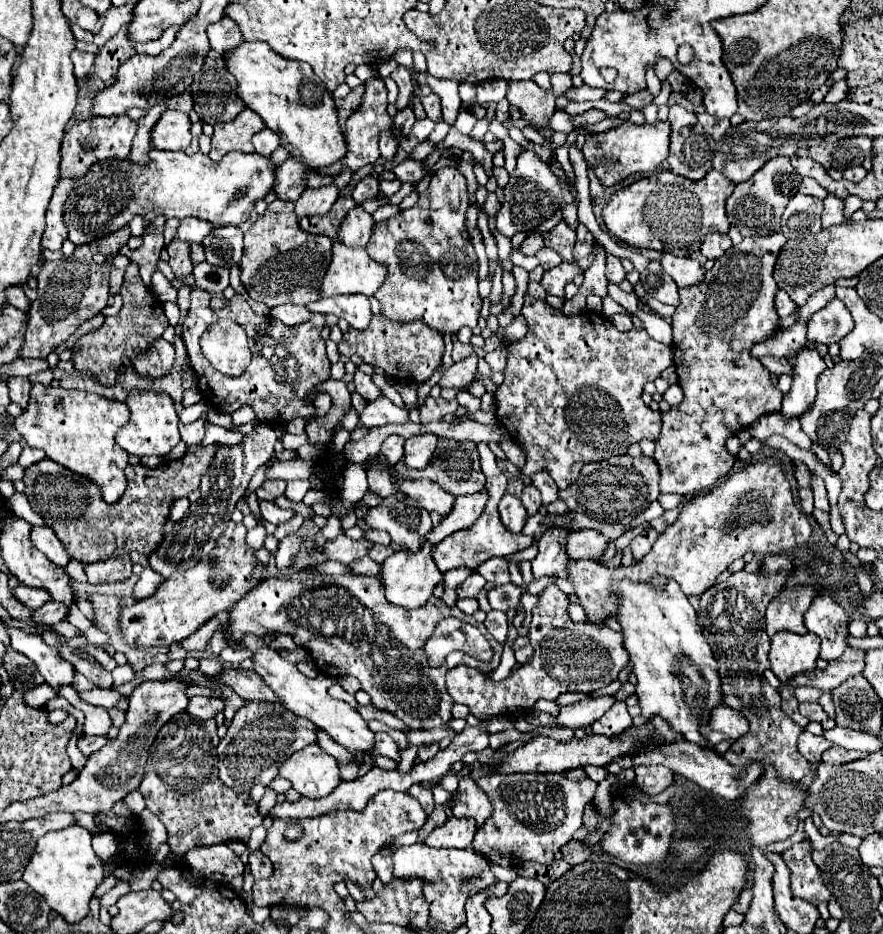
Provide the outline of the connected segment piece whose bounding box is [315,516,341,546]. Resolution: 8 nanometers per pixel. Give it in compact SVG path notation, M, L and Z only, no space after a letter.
M329 516L329 520L327 520L327 526L317 534L317 538L315 538L315 544L319 544L319 546L323 546L327 540L333 540L337 534L341 532L341 522L339 522L339 518L335 518L335 516Z

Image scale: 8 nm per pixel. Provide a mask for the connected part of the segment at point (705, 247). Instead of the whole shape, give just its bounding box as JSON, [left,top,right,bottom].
[701,232,731,258]

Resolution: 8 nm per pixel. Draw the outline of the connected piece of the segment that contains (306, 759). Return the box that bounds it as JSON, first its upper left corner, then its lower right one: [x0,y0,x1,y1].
[279,744,343,798]

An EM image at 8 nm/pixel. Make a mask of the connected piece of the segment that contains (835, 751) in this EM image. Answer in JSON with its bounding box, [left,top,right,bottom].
[823,746,865,764]

